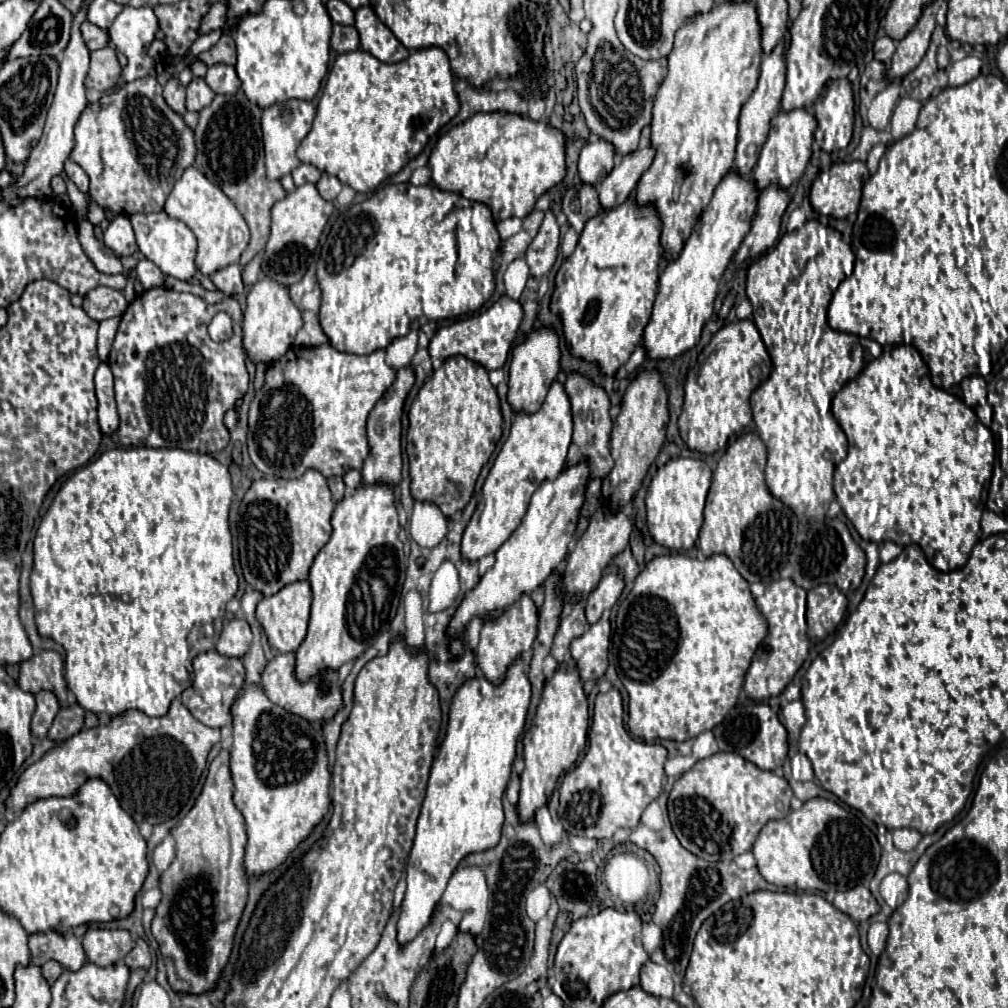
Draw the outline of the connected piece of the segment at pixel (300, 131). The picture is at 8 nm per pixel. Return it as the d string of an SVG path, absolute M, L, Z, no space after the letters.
M284 101L278 105L272 105L262 111L261 130L263 135L264 157L266 157L266 175L270 181L282 179L282 175L294 171L300 165L300 159L296 157L296 149L300 141L308 135L312 121L316 117L316 109L308 101Z

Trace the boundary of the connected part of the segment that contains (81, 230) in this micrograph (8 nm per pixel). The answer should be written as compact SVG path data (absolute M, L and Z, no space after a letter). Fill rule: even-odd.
M84 219L78 223L78 237L80 237L80 243L82 243L86 255L92 259L92 263L96 265L98 271L108 273L108 275L122 273L120 259L100 239L96 239L94 225L90 221Z

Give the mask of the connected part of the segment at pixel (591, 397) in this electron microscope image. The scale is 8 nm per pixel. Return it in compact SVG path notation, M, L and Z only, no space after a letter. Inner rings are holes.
M578 373L568 375L564 389L570 399L572 421L574 421L572 445L568 449L564 467L572 467L574 463L582 463L582 459L586 459L586 463L590 463L590 479L604 479L614 465L614 461L610 457L610 431L612 431L612 421L608 415L610 401L608 401L604 389L596 387L592 381L588 381L586 377L582 377Z

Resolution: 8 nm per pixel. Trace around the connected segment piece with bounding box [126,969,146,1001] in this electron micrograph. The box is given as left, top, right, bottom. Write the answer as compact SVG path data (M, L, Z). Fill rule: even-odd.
M134 969L134 971L132 971L132 975L130 975L130 983L128 983L128 991L126 991L126 999L128 999L128 1001L130 1001L130 997L132 997L134 989L142 983L144 975L146 975L146 969Z

